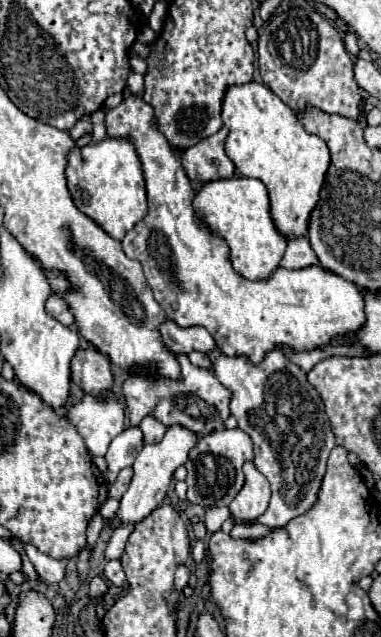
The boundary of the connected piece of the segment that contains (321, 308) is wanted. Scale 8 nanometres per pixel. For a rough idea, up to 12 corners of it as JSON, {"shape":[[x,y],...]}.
{"shape":[[127,96],[109,138],[141,160],[149,214],[123,238],[155,300],[255,364],[365,322],[321,266],[251,282],[191,202],[179,148]]}

